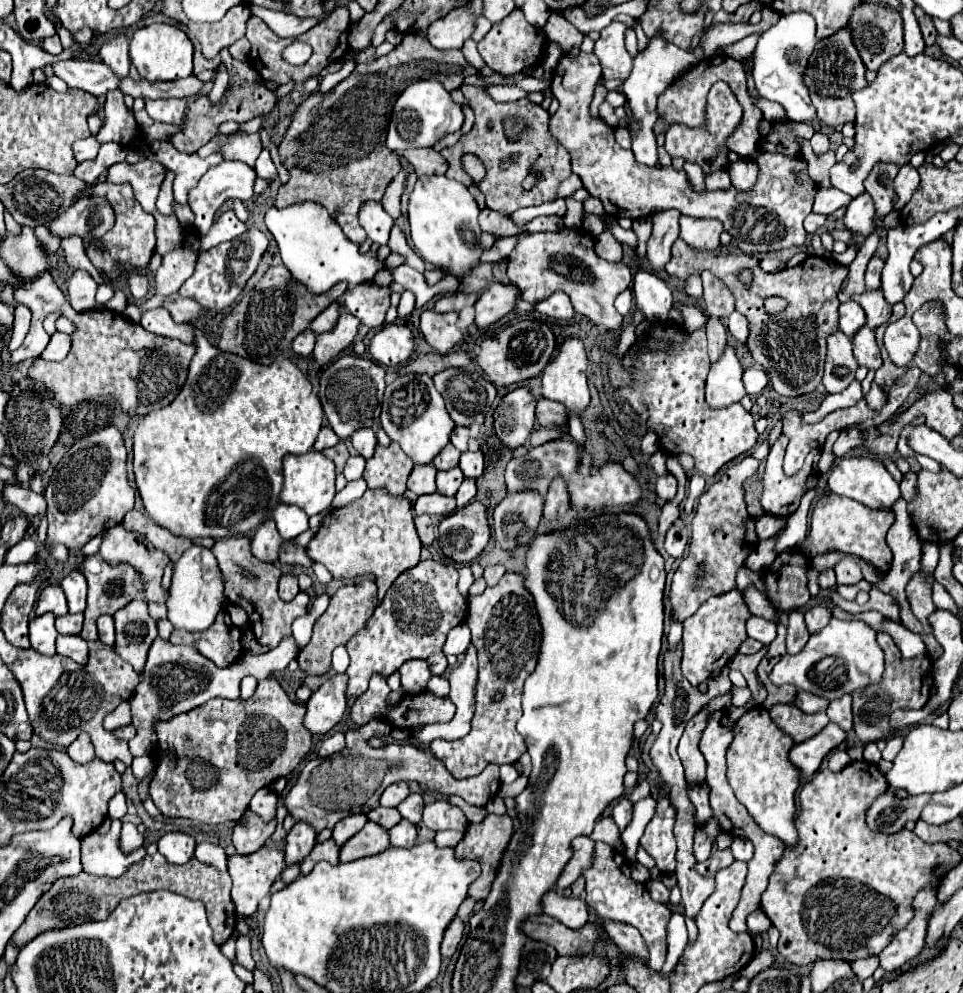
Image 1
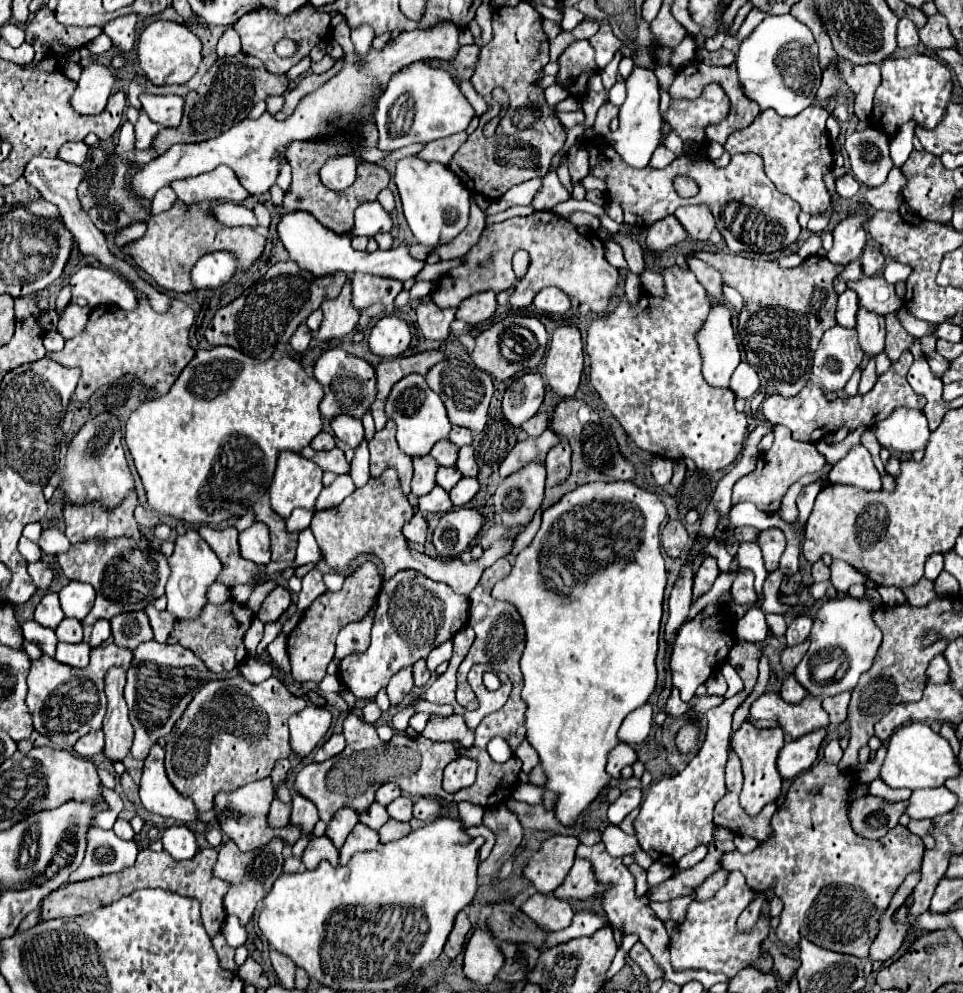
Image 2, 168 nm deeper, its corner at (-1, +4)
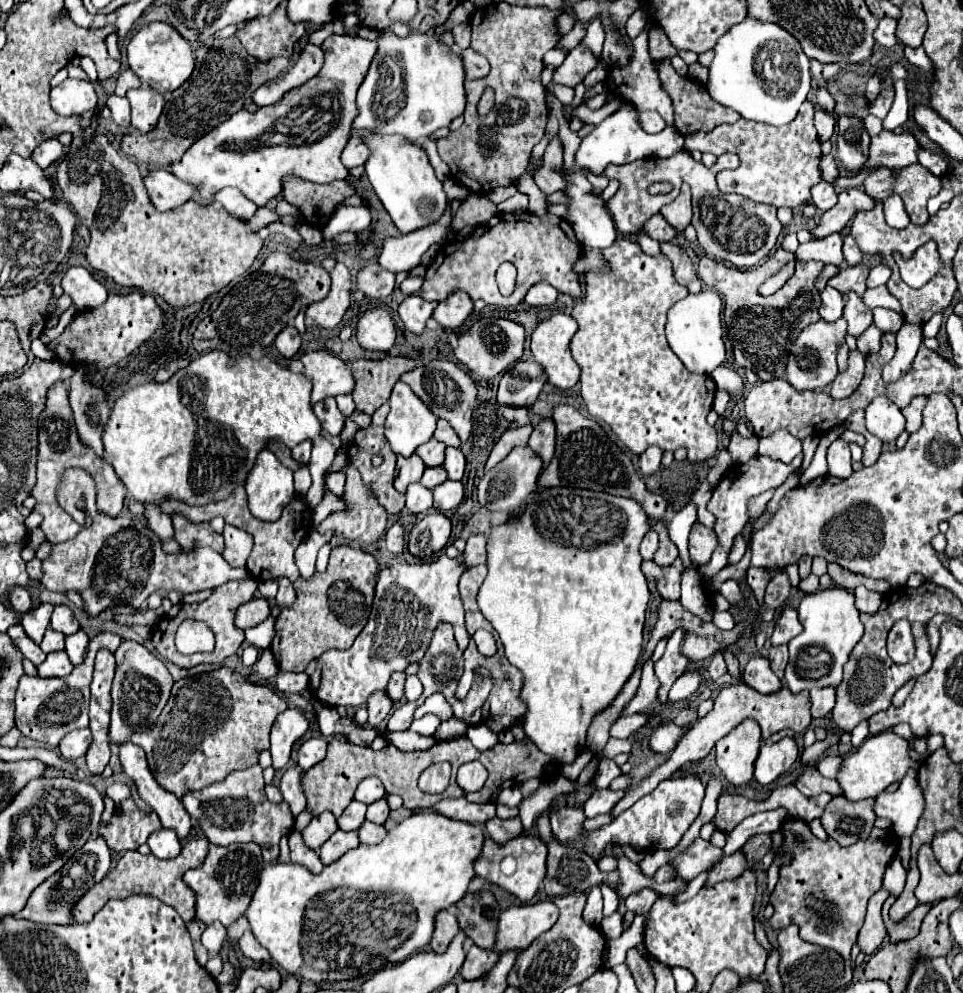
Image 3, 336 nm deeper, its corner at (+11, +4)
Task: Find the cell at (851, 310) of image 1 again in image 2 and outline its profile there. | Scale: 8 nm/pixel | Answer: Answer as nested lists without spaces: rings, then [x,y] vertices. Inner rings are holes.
[[[845,290],[843,294],[839,294],[839,304],[837,304],[837,324],[845,326],[845,328],[853,328],[855,326],[855,316],[859,310],[859,298],[855,292]]]

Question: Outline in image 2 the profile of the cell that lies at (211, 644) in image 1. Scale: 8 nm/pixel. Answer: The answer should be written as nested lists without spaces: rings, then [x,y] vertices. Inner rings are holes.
[[[225,602],[221,606],[209,604],[203,610],[203,618],[197,618],[195,622],[177,620],[167,642],[181,644],[181,646],[193,650],[199,658],[203,658],[207,662],[207,666],[213,672],[229,672],[247,658],[247,650],[243,646],[243,636],[251,624],[251,618],[253,618],[251,610],[237,602]]]

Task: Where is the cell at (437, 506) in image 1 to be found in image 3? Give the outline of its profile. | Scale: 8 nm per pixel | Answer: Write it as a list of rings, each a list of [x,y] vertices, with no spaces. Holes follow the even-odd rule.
[[[413,482],[407,488],[405,496],[407,496],[407,508],[411,512],[415,512],[415,514],[427,512],[433,506],[433,494],[431,494],[431,490],[425,488],[425,486],[421,486],[419,482]]]

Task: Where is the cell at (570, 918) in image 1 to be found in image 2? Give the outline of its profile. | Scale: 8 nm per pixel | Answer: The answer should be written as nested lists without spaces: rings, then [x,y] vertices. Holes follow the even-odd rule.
[[[533,894],[521,910],[539,924],[539,928],[547,928],[551,932],[563,930],[571,926],[571,920],[575,916],[571,904],[567,900],[559,900],[555,896],[545,896],[545,894]]]

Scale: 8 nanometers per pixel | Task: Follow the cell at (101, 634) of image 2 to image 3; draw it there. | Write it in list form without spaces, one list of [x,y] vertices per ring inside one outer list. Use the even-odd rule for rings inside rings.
[[[79,630],[79,632],[71,634],[71,636],[65,636],[65,652],[67,652],[73,666],[83,662],[87,644],[89,644],[89,638],[87,638],[87,634],[83,630]]]

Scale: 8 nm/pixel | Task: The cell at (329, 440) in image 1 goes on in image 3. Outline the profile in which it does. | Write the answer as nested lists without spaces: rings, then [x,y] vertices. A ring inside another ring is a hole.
[[[305,440],[305,442],[297,444],[297,446],[291,450],[291,456],[293,456],[293,460],[299,462],[299,464],[309,462],[309,456],[311,456],[311,442]]]

